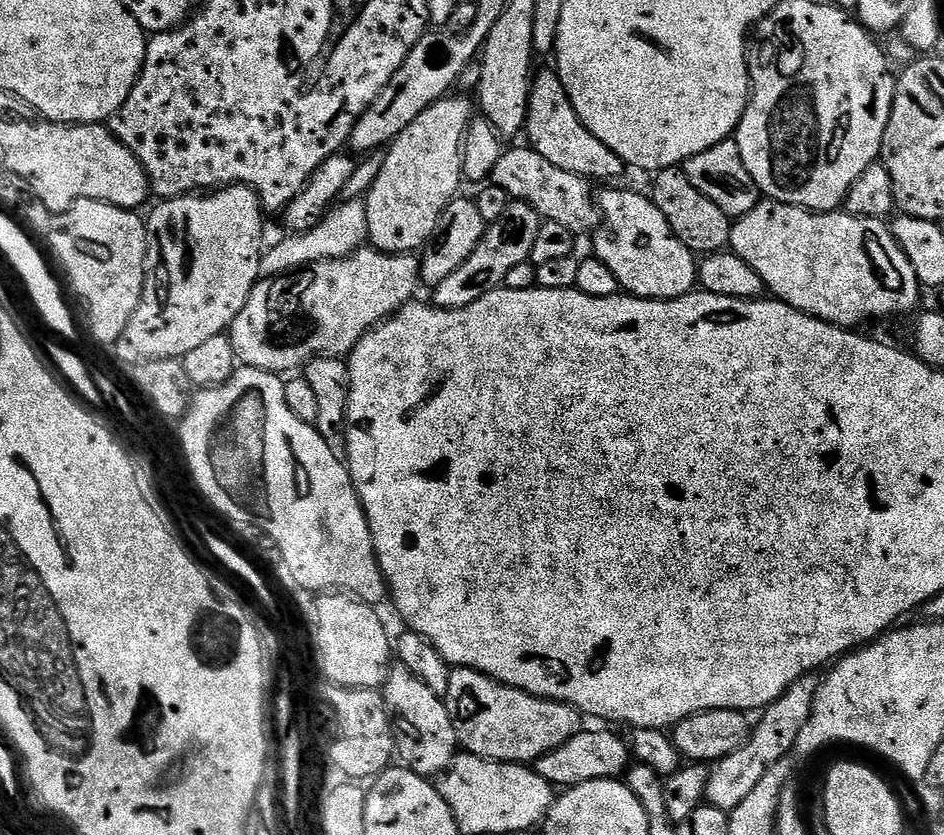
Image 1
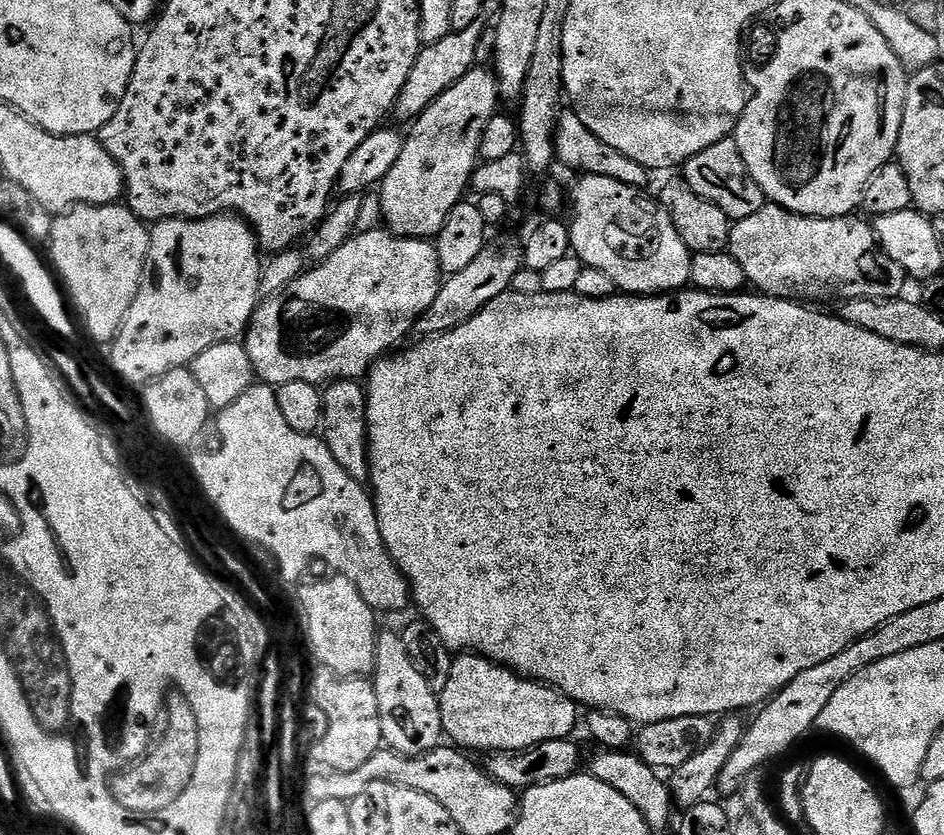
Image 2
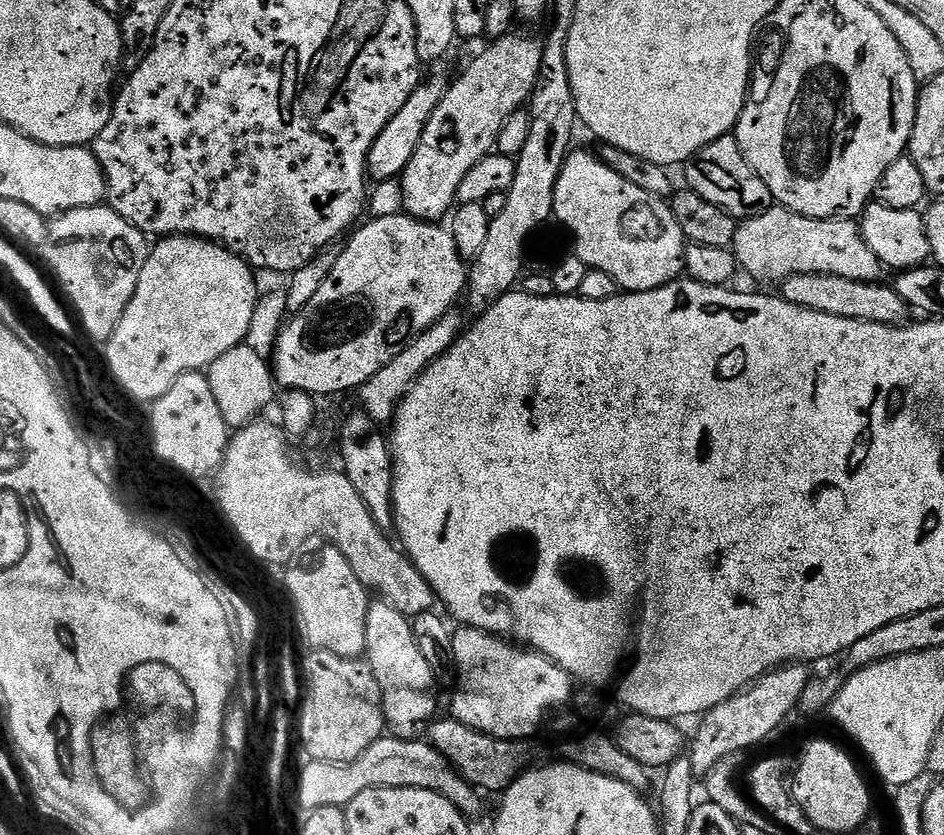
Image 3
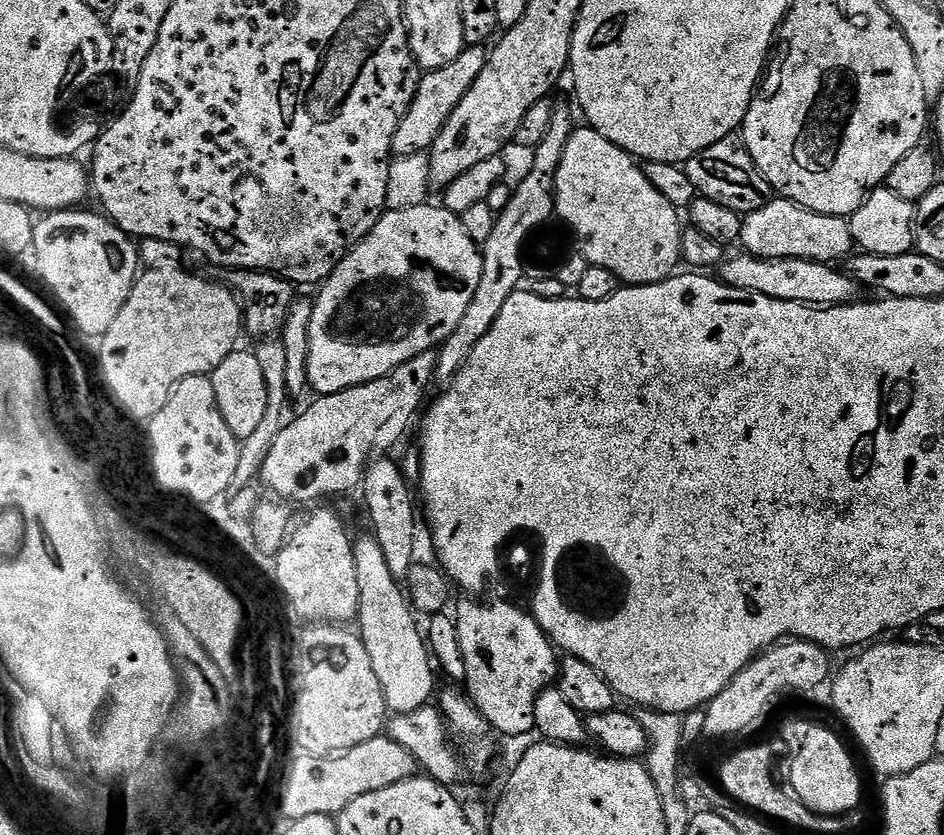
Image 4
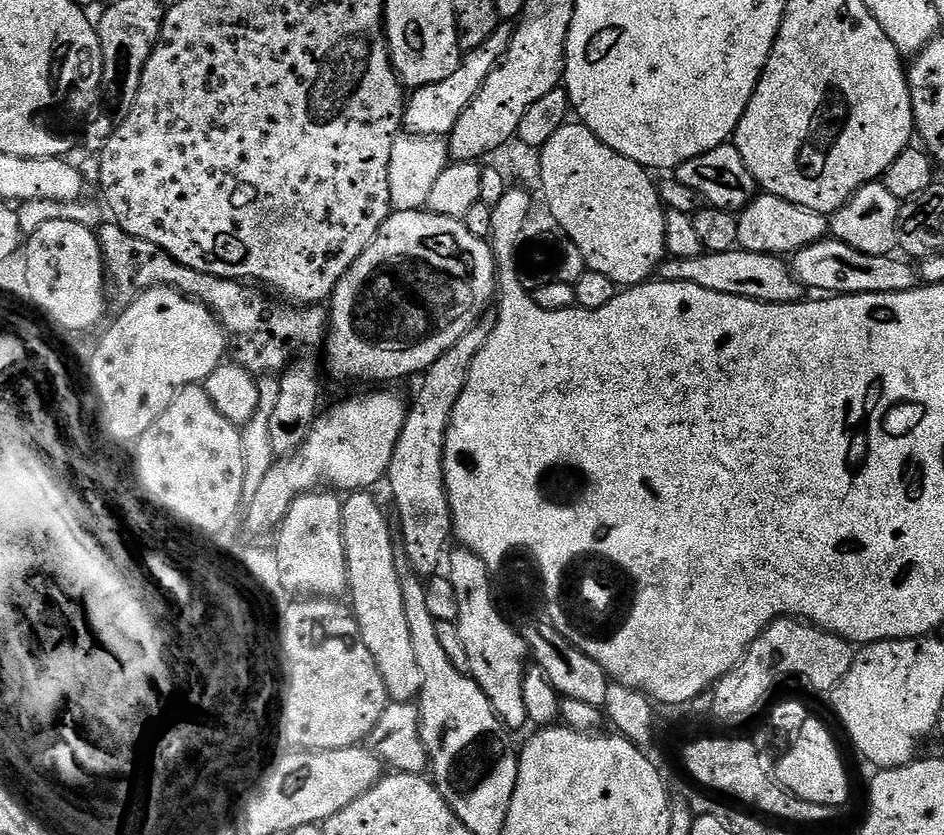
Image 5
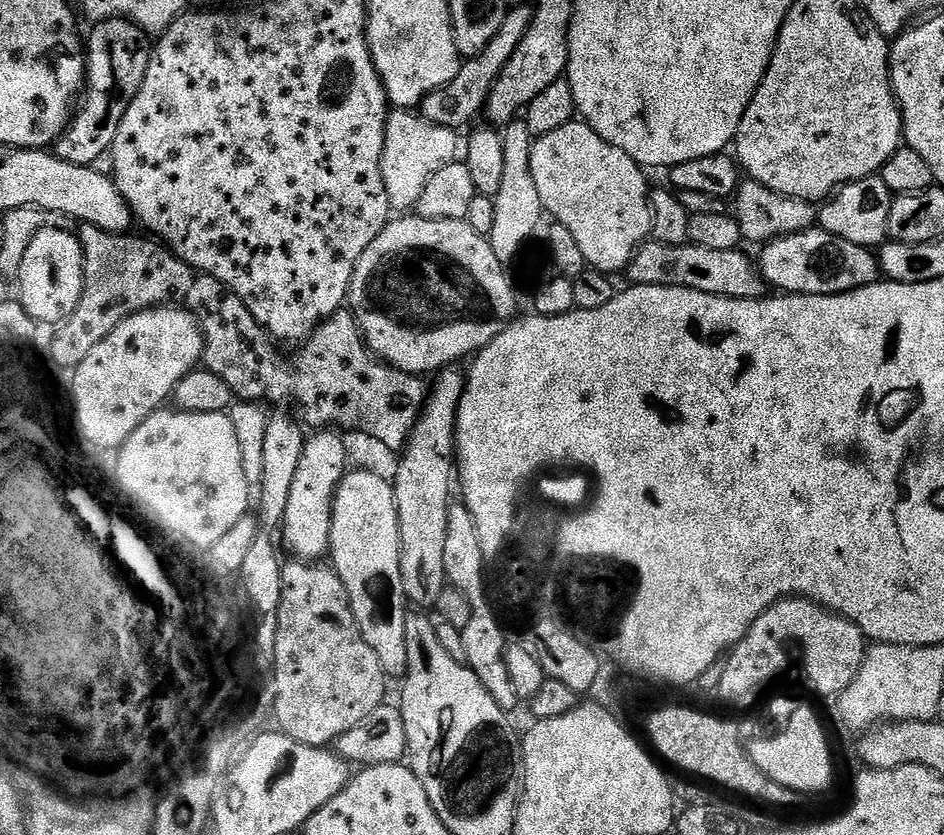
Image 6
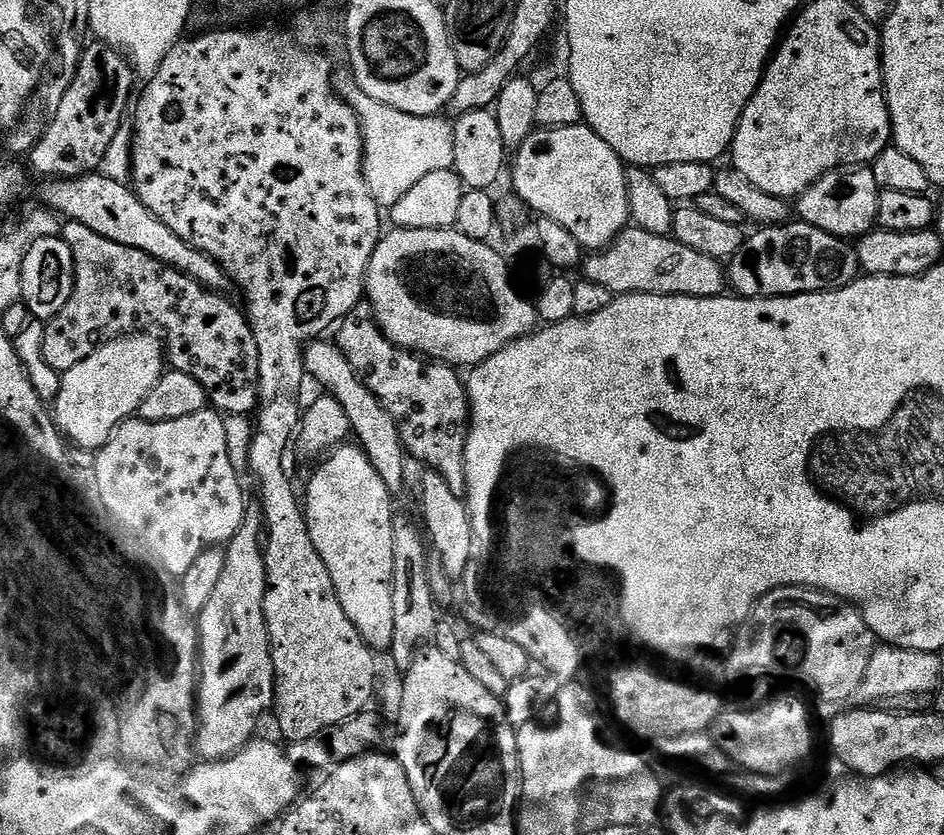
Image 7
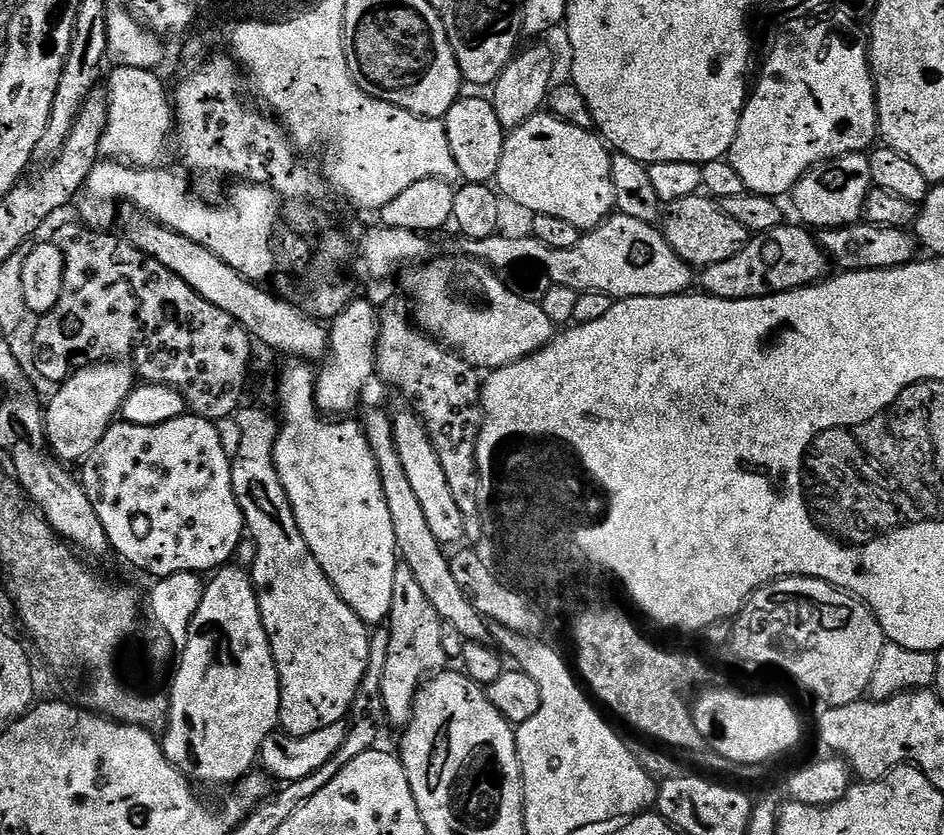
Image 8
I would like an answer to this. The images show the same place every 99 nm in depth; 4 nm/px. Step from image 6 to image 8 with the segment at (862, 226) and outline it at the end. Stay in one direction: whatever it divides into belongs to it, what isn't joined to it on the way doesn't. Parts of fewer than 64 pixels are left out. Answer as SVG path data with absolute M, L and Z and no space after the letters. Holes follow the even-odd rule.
M867 155L839 156L836 160L829 160L823 167L811 168L796 183L796 212L805 220L801 221L812 230L849 228L851 224L861 223L873 187Z

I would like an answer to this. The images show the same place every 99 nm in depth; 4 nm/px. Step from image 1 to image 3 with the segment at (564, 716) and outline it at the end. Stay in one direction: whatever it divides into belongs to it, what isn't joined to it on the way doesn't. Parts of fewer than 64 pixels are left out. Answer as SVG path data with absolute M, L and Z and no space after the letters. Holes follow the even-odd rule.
M460 626L452 633L452 649L456 655L454 684L456 693L452 696L451 719L462 722L487 736L503 740L526 740L535 737L536 731L549 719L548 712L560 708L574 696L574 681L550 658L531 648L490 632L482 632L471 626Z

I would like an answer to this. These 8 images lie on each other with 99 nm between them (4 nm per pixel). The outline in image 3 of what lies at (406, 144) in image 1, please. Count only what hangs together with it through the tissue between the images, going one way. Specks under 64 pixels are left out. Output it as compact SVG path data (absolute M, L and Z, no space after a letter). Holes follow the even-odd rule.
M504 35L482 49L469 62L468 69L449 83L442 102L430 114L418 150L414 150L414 158L399 177L403 211L415 220L440 222L453 211L462 178L495 149L502 122L529 103L544 45L532 36L514 35Z

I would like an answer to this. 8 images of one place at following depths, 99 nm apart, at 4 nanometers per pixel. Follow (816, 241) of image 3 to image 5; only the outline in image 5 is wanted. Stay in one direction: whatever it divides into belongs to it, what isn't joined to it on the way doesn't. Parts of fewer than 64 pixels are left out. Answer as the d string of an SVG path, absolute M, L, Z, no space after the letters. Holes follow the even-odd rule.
M767 194L757 195L756 199L739 213L738 219L739 247L746 252L765 252L771 256L794 254L799 248L825 239L830 232L830 220L825 213L811 212L794 202Z

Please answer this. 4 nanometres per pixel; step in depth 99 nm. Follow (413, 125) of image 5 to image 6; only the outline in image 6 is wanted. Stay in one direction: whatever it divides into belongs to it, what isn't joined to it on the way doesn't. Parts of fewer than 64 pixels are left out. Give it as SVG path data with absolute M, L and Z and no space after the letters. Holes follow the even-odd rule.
M524 4L518 5L517 8L516 5L509 7L506 22L502 22L502 30L494 38L494 42L490 42L490 46L486 46L482 54L465 59L458 74L450 83L424 99L422 105L424 119L438 126L460 130L463 129L463 124L470 123L479 112L481 115L485 111L494 82L498 82L502 70L506 70L506 62L514 58L514 50L518 50L522 38L526 38L526 30L530 30L532 25L532 14L533 9L529 5L528 8Z

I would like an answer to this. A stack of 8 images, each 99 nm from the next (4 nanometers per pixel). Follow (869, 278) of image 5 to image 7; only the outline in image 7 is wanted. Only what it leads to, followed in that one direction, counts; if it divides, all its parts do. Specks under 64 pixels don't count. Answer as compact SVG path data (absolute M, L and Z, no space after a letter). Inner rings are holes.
M785 222L775 226L764 226L756 233L749 235L744 241L744 245L738 249L731 260L726 264L726 284L729 289L737 296L743 296L745 300L764 300L767 296L797 296L798 294L810 294L811 292L833 292L834 290L842 290L846 286L850 286L861 275L860 259L856 257L855 247L847 239L831 236L826 234L826 230L818 230L814 226L803 222Z

